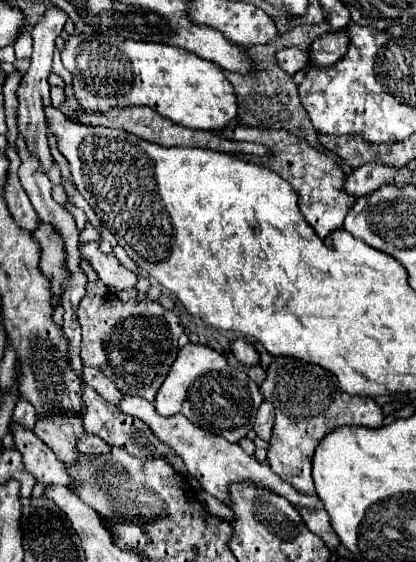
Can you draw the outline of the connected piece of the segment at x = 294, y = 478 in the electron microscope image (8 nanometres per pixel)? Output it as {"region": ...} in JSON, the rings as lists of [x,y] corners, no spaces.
{"region":[[[277,357],[269,371],[267,379],[261,385],[263,397],[275,407],[275,427],[273,437],[267,447],[267,461],[271,469],[287,481],[297,491],[309,495],[315,493],[311,479],[311,459],[319,441],[337,427],[343,425],[361,425],[361,427],[381,427],[383,411],[371,397],[349,395],[339,389],[337,377],[323,367],[291,359]]]}

